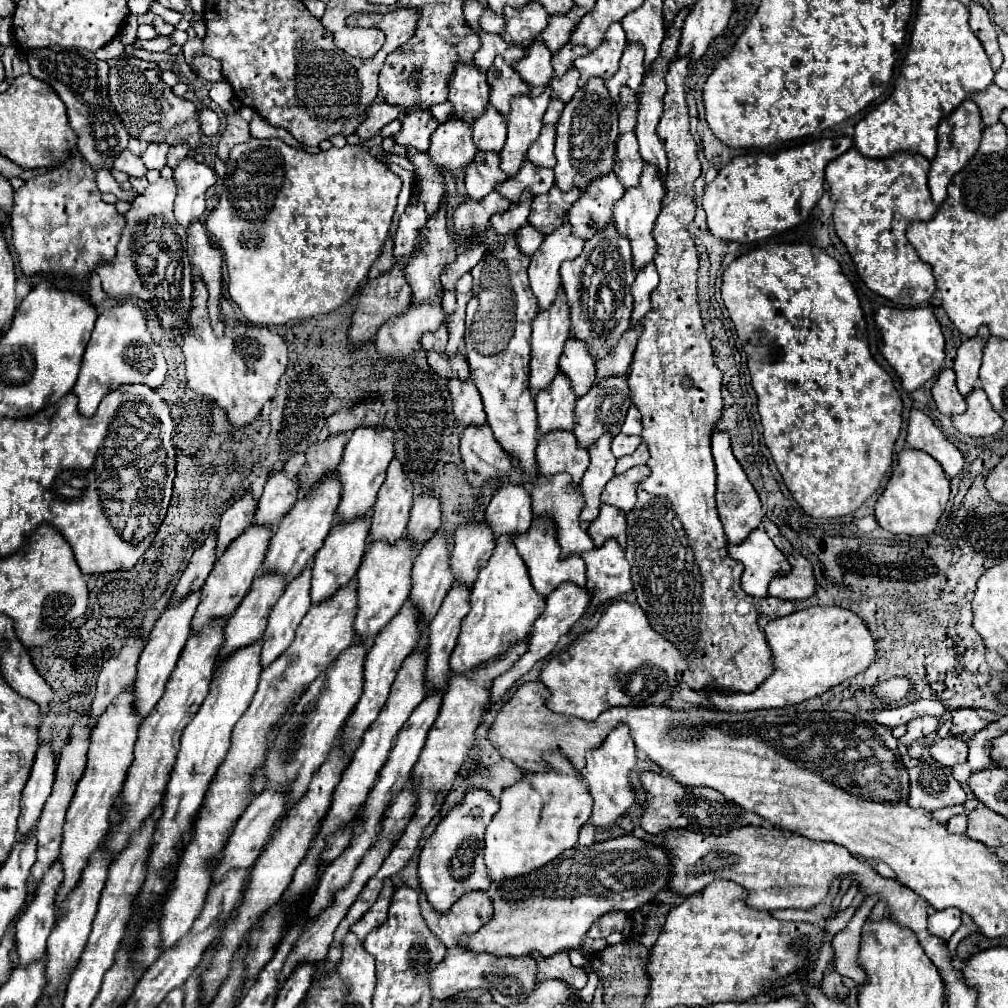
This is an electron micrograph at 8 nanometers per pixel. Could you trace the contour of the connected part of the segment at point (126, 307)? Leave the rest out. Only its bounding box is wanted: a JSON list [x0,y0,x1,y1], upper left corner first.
[72,301,166,417]

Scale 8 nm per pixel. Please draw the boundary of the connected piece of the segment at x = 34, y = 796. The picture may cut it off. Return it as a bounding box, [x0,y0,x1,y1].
[18,743,56,835]

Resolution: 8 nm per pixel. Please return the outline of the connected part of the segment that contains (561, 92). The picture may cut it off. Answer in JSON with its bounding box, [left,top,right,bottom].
[550,67,580,103]

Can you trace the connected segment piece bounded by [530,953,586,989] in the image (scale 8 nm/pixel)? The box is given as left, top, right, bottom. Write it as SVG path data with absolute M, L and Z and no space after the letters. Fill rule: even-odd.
M530 953L538 965L536 979L546 981L546 979L560 979L564 983L570 983L574 989L582 989L586 985L586 973L580 967L574 967L568 959L568 953L558 953L552 957L542 957L538 953Z

